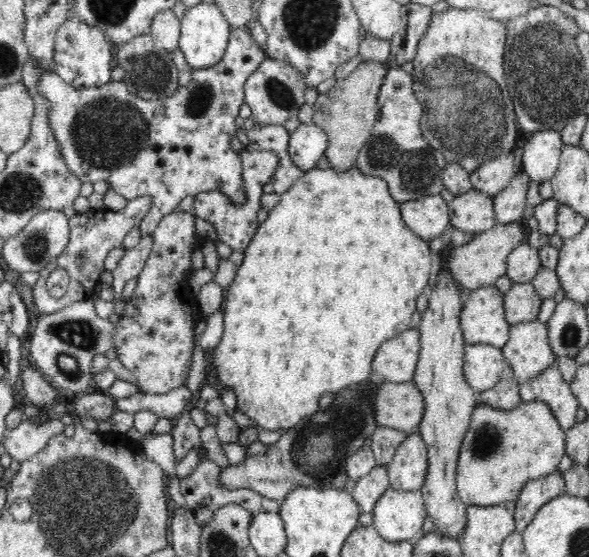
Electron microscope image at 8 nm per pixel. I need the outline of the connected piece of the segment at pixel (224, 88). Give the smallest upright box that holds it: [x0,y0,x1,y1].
[38,26,268,236]

